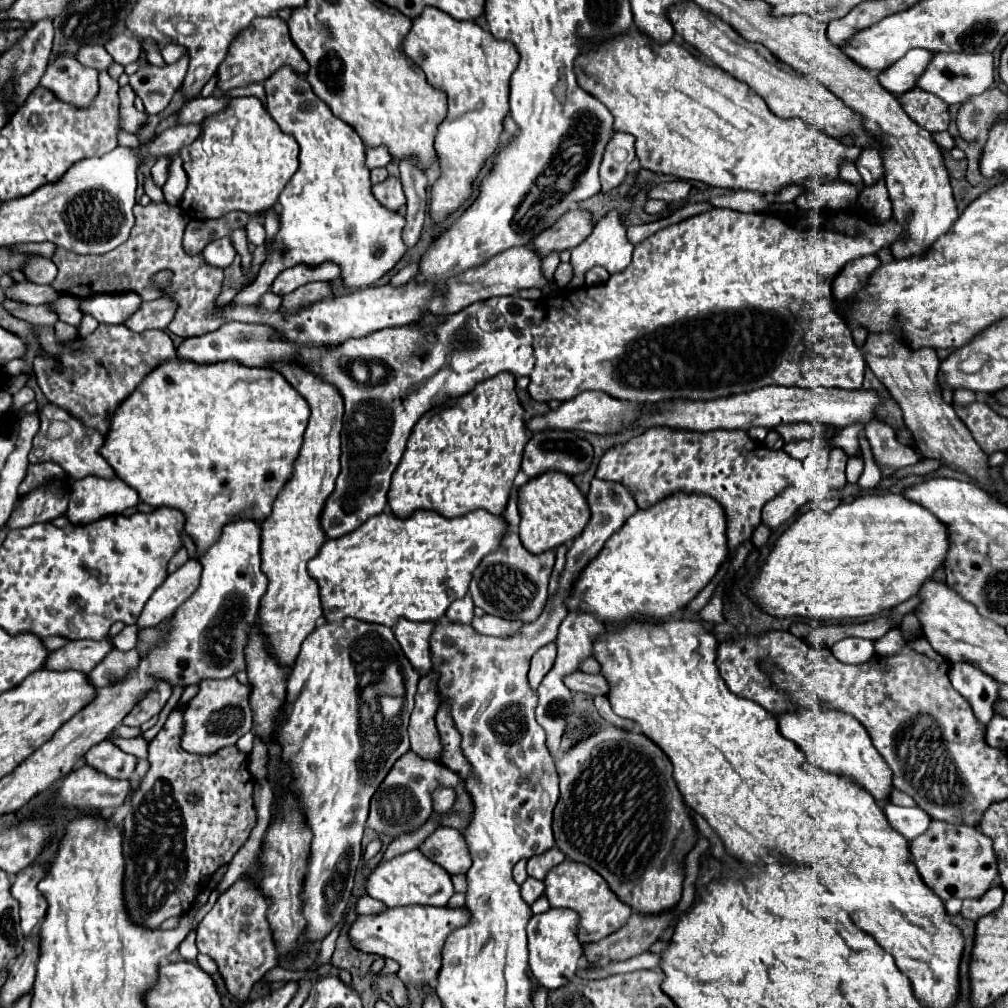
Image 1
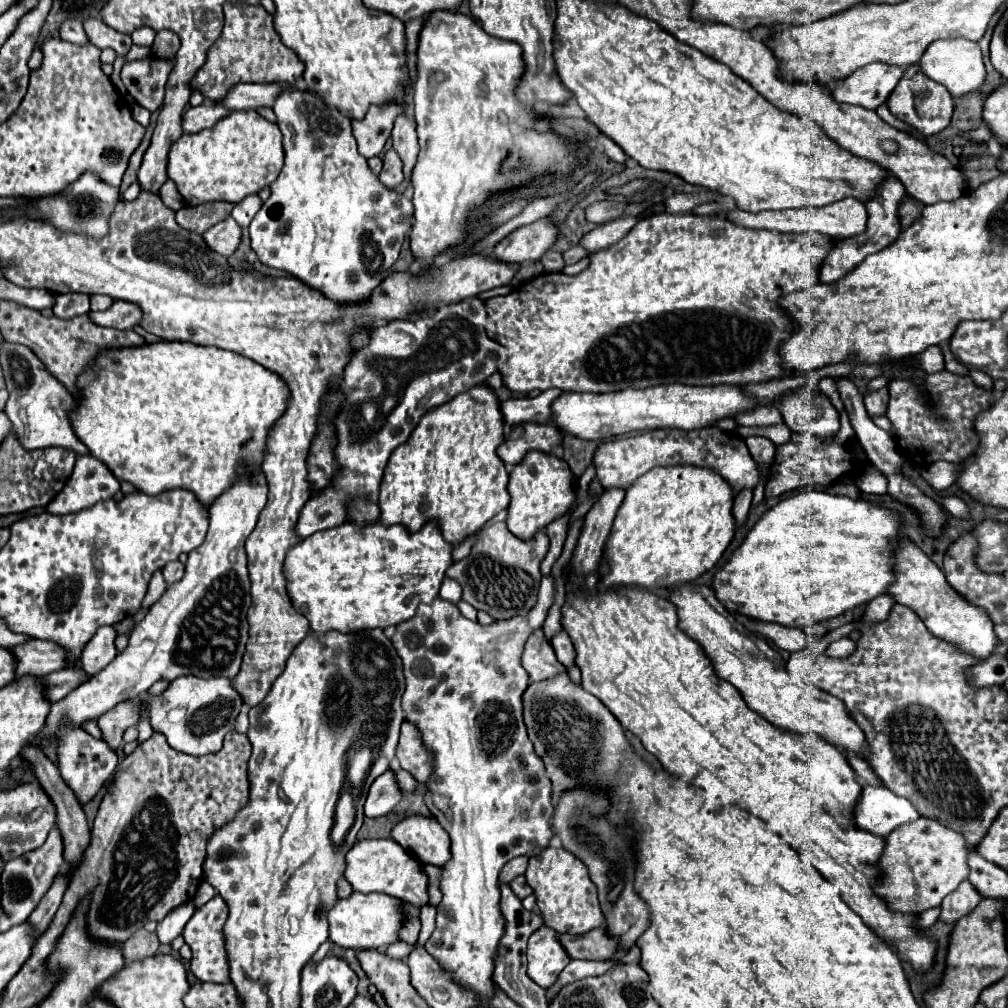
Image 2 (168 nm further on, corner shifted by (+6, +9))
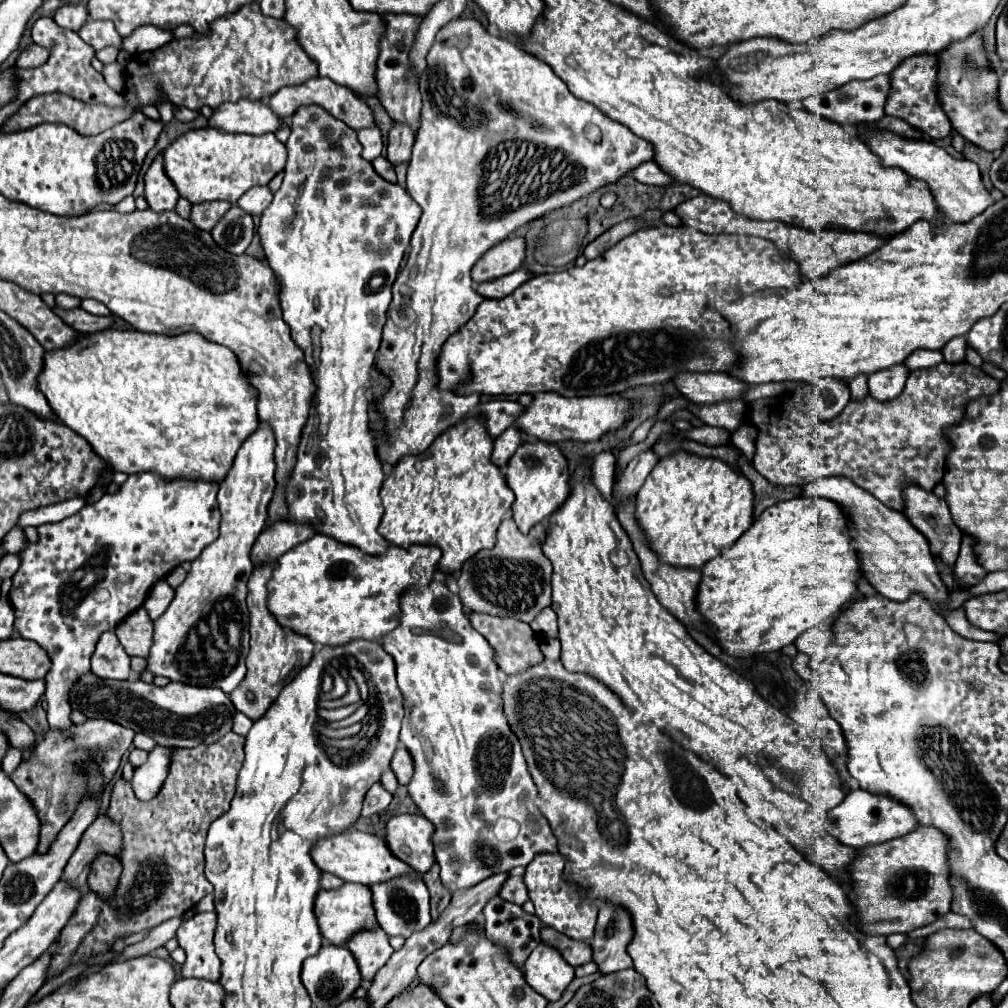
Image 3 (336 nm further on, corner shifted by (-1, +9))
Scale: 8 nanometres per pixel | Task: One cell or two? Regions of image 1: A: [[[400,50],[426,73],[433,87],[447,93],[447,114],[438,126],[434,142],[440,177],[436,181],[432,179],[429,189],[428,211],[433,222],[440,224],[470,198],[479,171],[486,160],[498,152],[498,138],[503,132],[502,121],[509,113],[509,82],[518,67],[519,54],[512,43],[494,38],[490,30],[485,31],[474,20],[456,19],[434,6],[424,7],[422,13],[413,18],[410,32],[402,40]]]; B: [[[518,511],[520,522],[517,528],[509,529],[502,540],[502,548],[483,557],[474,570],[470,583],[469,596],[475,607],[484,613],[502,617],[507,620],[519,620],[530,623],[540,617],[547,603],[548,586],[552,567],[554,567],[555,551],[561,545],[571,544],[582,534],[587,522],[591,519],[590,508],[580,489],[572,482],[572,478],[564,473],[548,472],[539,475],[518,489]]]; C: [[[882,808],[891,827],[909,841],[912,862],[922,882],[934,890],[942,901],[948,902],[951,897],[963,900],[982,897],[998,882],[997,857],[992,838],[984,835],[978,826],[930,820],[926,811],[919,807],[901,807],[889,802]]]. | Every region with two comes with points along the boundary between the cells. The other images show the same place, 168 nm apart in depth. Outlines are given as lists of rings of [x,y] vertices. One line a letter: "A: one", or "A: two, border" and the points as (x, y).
A: one
B: two, border (517, 528), (519, 540), (531, 552), (540, 553), (544, 550), (553, 550)
C: two, border (930, 820), (925, 831), (909, 841)

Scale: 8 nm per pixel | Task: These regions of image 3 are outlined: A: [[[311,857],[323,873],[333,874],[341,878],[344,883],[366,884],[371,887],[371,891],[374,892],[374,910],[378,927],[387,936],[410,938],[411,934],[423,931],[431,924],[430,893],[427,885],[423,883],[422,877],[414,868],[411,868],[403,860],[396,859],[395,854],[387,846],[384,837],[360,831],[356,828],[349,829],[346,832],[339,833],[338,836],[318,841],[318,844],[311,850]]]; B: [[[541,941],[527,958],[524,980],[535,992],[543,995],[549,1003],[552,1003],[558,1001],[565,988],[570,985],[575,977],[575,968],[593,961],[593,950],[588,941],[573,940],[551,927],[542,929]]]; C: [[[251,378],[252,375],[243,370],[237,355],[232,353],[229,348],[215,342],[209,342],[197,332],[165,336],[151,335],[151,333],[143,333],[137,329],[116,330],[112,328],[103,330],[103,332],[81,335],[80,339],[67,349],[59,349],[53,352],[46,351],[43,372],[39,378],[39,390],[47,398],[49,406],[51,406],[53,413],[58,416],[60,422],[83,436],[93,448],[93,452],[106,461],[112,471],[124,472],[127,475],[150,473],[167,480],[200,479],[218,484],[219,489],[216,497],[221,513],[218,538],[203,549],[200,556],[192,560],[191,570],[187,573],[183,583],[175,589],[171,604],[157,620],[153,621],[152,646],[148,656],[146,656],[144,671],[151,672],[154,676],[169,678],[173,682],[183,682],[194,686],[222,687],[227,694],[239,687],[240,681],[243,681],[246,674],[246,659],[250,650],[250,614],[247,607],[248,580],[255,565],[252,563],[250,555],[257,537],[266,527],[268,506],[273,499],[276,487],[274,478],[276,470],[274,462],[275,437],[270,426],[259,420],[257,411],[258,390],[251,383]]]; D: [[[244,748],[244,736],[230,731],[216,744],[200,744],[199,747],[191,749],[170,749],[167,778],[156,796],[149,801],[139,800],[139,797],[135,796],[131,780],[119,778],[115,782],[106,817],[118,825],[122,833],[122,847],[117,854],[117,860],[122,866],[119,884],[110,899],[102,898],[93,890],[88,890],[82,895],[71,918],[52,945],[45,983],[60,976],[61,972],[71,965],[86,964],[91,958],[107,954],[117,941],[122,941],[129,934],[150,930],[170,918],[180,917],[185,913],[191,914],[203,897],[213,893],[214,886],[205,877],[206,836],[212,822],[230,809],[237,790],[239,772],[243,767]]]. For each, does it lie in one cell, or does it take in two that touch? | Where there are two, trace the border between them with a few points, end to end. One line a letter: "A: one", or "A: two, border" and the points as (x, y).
A: two, border (420, 876), (415, 878), (394, 878), (387, 882), (373, 883), (370, 886)
B: two, border (542, 941), (554, 947), (574, 968)
C: two, border (260, 422), (238, 447), (228, 472), (219, 484)
D: one

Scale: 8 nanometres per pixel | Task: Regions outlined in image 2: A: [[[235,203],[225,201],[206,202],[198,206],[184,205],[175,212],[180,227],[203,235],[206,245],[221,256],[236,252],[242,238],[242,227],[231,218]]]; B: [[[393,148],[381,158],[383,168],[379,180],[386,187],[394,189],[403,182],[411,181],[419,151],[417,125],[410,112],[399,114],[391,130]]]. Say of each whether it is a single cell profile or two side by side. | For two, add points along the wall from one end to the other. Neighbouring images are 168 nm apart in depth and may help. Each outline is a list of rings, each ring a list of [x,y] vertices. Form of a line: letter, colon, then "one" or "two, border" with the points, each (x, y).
A: two, border (230, 216), (228, 215), (218, 223), (214, 223), (202, 234)
B: two, border (393, 146), (393, 150), (401, 159), (402, 172), (405, 179)

